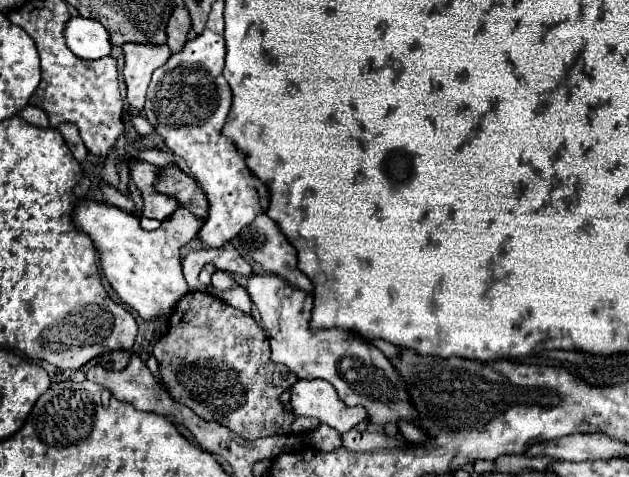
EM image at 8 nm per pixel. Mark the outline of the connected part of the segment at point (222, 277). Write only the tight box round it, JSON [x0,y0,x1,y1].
[212,270,236,290]

